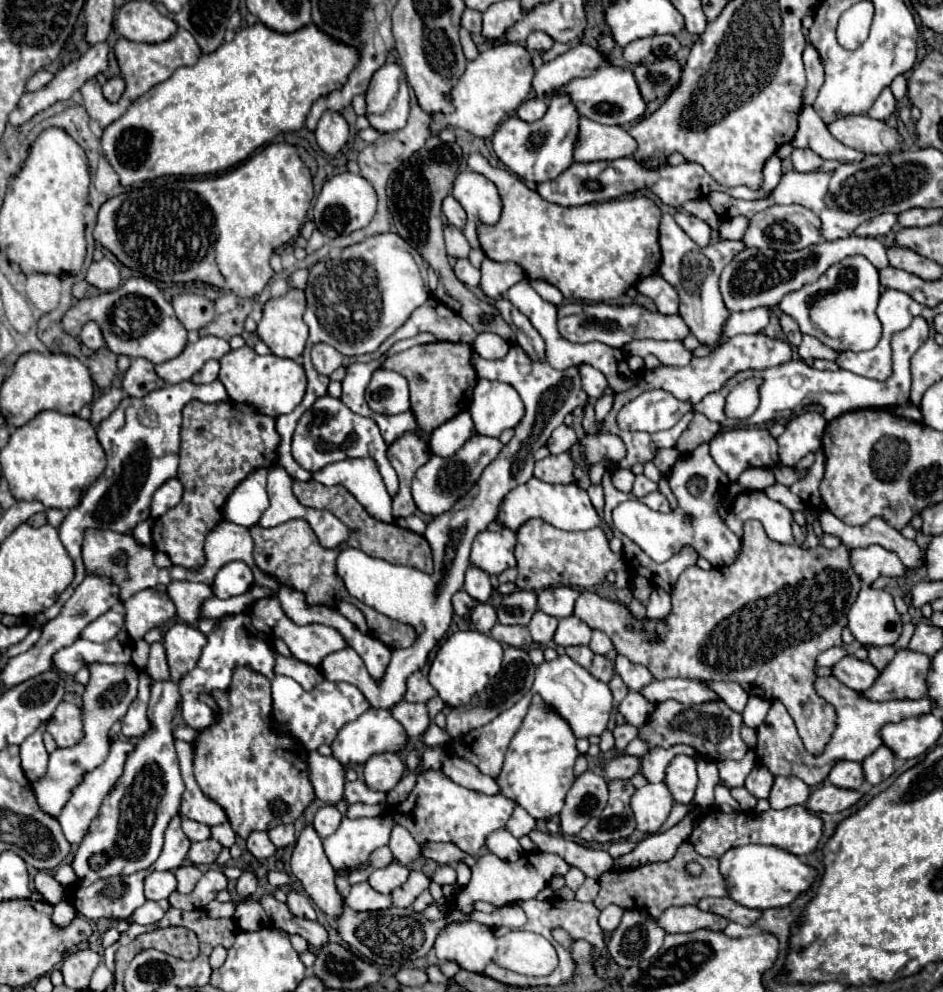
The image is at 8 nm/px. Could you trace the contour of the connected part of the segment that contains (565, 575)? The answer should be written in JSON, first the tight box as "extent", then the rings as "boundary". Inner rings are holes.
{"extent":[517,520,625,590],"boundary":[[[529,520],[517,532],[517,588],[519,590],[543,590],[553,584],[561,586],[581,586],[591,588],[601,584],[611,570],[619,570],[625,566],[621,554],[611,552],[607,536],[601,528],[591,528],[585,532],[565,532],[553,528],[543,520]]]}

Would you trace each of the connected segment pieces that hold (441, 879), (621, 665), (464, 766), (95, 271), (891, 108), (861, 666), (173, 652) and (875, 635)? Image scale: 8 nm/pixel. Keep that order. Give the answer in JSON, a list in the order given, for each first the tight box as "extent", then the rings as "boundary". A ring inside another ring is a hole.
[{"extent":[433,866,457,886],"boundary":[[[439,866],[433,874],[433,880],[441,886],[443,884],[455,884],[457,882],[457,872],[455,872],[453,866]]]},{"extent":[615,654,653,692],"boundary":[[[621,654],[615,658],[615,672],[621,676],[621,680],[625,682],[625,686],[629,690],[635,690],[635,692],[641,690],[643,686],[647,686],[653,680],[651,672],[645,666],[633,664],[625,656],[621,656]]]},{"extent":[443,756,499,794],"boundary":[[[447,756],[445,762],[443,762],[443,772],[457,784],[469,788],[469,790],[475,790],[475,792],[481,792],[481,794],[499,794],[499,788],[497,788],[497,782],[491,778],[491,776],[485,776],[481,774],[473,764],[457,758],[457,756]]]},{"extent":[85,258,121,292],"boundary":[[[103,258],[103,260],[93,262],[93,264],[89,266],[85,280],[87,280],[91,286],[99,288],[99,290],[111,292],[111,290],[119,288],[119,284],[121,284],[121,274],[119,274],[119,268],[117,268],[111,260]]]},{"extent":[869,88,897,120],"boundary":[[[883,88],[881,94],[879,94],[879,98],[875,100],[875,104],[871,106],[869,116],[877,118],[877,120],[887,120],[889,116],[895,114],[895,106],[897,106],[897,102],[895,102],[891,90],[889,88]]]},{"extent":[831,656,879,692],"boundary":[[[845,656],[831,668],[831,674],[847,688],[863,692],[875,682],[875,678],[879,676],[879,670],[873,668],[869,662],[861,662],[855,656]]]},{"extent":[163,622,207,682],"boundary":[[[177,622],[165,632],[163,644],[167,650],[171,680],[179,682],[179,678],[191,672],[199,662],[201,650],[207,644],[207,636],[199,632],[195,626]]]},{"extent":[847,588,901,646],"boundary":[[[861,588],[847,618],[847,628],[863,646],[887,646],[901,636],[901,616],[887,590]]]}]

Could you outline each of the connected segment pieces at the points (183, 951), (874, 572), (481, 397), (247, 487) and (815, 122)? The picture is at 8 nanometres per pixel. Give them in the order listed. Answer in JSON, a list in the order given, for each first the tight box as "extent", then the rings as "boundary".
[{"extent":[133,928,199,960],"boundary":[[[161,928],[141,934],[133,944],[157,944],[157,950],[181,960],[193,960],[199,954],[199,940],[187,928]]]},{"extent":[851,546,905,584],"boundary":[[[867,546],[851,550],[851,566],[865,584],[873,584],[879,576],[899,578],[905,574],[901,558],[895,552],[885,550],[883,546]]]},{"extent":[469,378,525,438],"boundary":[[[481,378],[475,386],[469,412],[477,434],[499,438],[503,430],[519,424],[525,406],[513,386]]]},{"extent":[223,468,269,528],"boundary":[[[257,468],[251,472],[227,498],[223,506],[223,520],[233,522],[245,528],[251,528],[259,522],[261,514],[269,508],[267,498],[267,468]]]},{"extent":[791,106,865,162],"boundary":[[[803,106],[800,114],[797,134],[791,140],[795,148],[809,148],[823,160],[837,160],[837,162],[863,160],[865,156],[863,152],[845,148],[841,142],[833,140],[833,136],[812,106]]]}]

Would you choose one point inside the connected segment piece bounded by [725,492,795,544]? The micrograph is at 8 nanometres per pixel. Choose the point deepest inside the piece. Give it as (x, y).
(777, 519)

